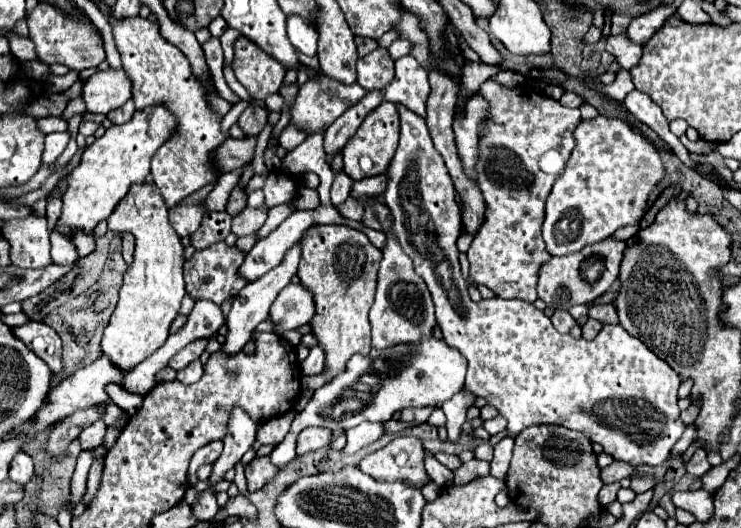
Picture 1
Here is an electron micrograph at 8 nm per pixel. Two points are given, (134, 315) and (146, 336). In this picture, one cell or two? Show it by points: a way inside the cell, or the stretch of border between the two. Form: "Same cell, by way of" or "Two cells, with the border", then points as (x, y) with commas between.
Same cell, by way of (135, 326)

